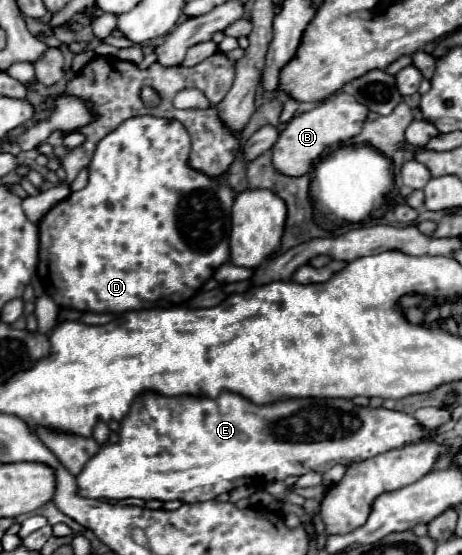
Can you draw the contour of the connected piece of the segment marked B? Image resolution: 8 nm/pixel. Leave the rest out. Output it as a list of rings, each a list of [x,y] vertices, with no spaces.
[[[336,93],[334,97],[318,103],[314,109],[294,117],[286,129],[280,133],[276,145],[272,147],[272,161],[278,173],[290,175],[290,177],[300,177],[306,175],[312,167],[312,163],[328,149],[334,145],[340,145],[352,137],[356,137],[362,129],[362,123],[368,117],[368,107],[358,103],[352,95],[348,93]]]

